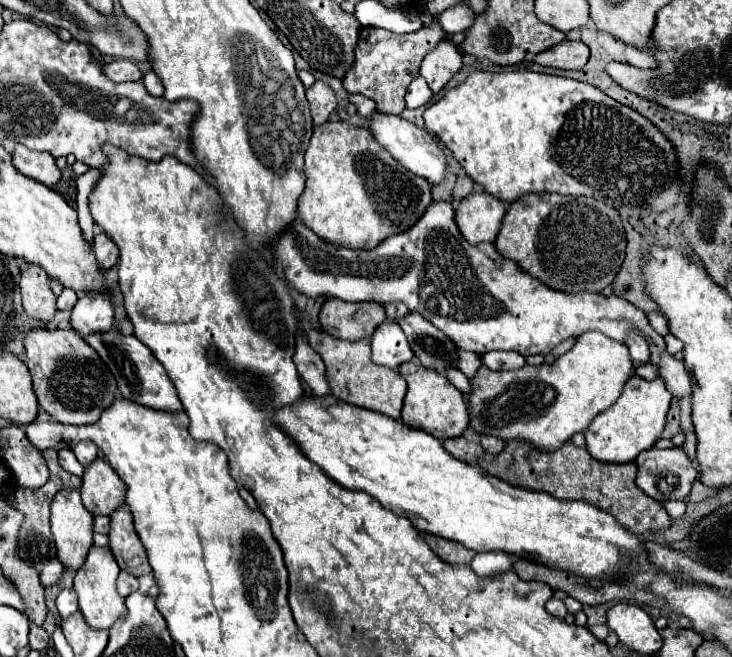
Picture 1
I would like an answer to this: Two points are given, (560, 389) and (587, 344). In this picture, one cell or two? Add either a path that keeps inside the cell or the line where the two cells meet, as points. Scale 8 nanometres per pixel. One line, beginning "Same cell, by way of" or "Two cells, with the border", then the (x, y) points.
Same cell, by way of (580, 368)

